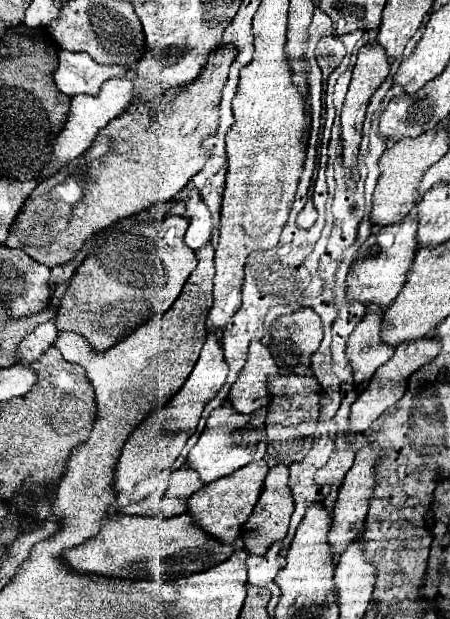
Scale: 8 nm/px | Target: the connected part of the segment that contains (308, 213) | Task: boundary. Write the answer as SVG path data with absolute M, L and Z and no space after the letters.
M308 200L306 202L306 206L302 208L302 212L298 214L298 220L296 220L296 224L298 224L298 228L310 228L314 222L316 222L316 218L318 218L318 214L316 214L316 210L314 210L314 204L312 204L312 200Z

